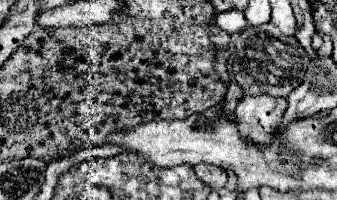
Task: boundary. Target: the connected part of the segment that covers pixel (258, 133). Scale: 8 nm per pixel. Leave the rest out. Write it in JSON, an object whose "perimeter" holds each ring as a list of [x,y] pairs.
{"perimeter":[[[245,96],[235,110],[239,136],[255,146],[269,146],[273,142],[273,134],[281,124],[285,108],[287,108],[285,98]]]}

